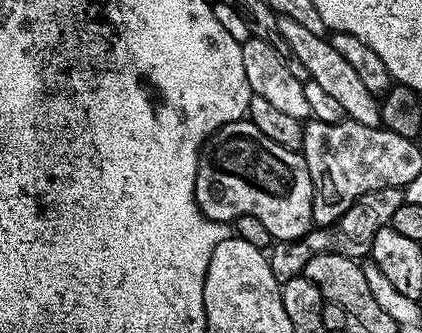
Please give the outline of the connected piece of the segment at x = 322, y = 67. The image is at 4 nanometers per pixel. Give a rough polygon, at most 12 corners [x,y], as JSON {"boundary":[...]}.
{"boundary":[[279,17],[291,59],[342,105],[381,127],[380,100],[331,39]]}

